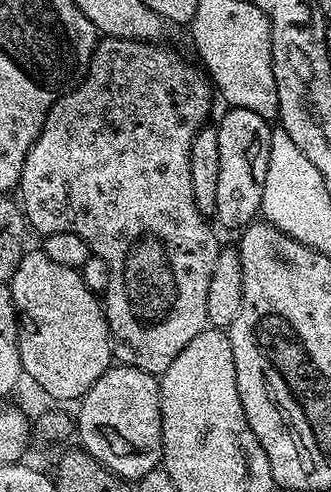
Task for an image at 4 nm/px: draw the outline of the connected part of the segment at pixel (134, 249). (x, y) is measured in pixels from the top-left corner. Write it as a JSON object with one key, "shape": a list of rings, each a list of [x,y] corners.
{"shape":[[[108,37],[99,40],[90,57],[90,68],[85,77],[69,91],[58,98],[44,119],[44,127],[36,139],[36,143],[28,151],[22,168],[20,182],[20,204],[27,226],[39,235],[72,231],[88,243],[93,256],[104,259],[108,267],[112,267],[112,279],[108,279],[108,287],[104,294],[106,322],[110,328],[110,348],[115,362],[131,365],[145,373],[161,375],[163,371],[207,328],[206,312],[208,311],[208,283],[212,283],[212,271],[216,268],[216,259],[220,242],[216,234],[210,230],[207,218],[196,207],[196,199],[192,195],[192,175],[190,174],[190,148],[192,139],[207,124],[206,116],[210,113],[210,93],[212,85],[204,76],[197,64],[189,65],[174,49],[165,49],[165,44],[152,41],[133,41]]]}

